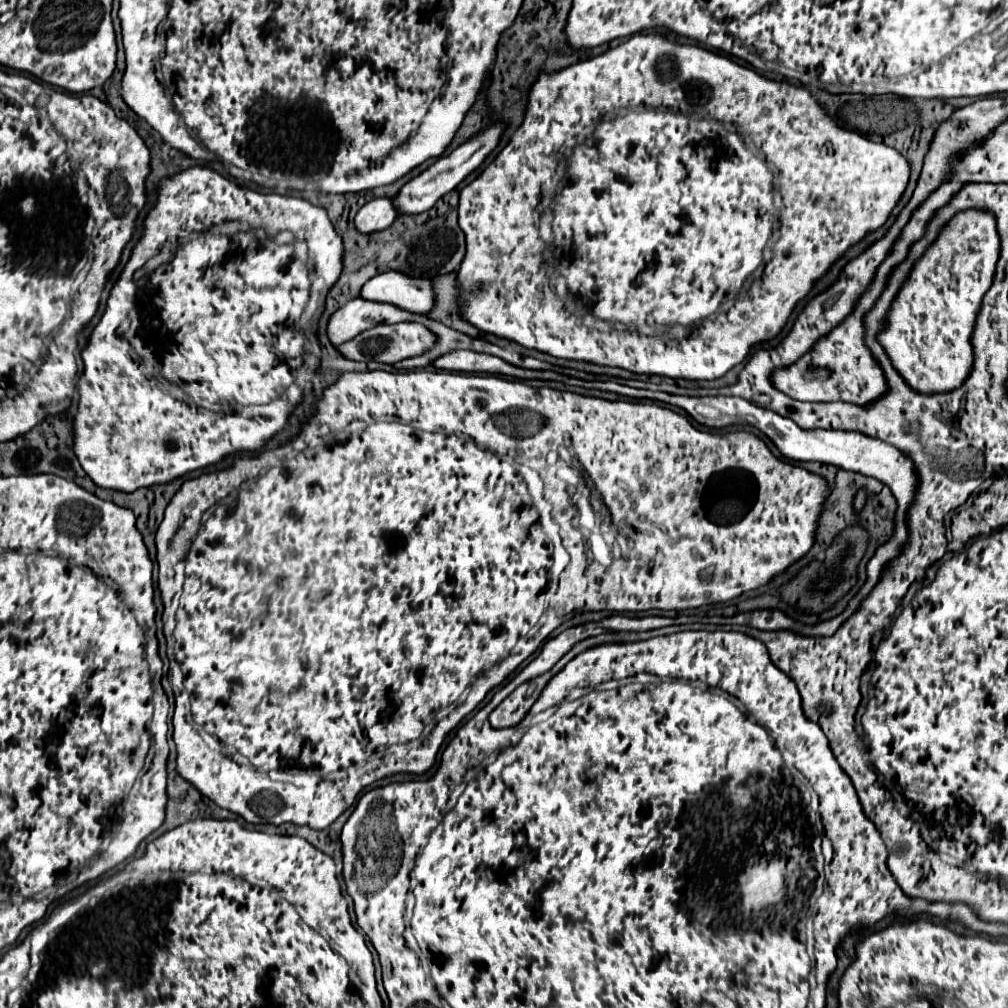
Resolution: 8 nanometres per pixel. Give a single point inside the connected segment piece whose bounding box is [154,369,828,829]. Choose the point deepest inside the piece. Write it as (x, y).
(344, 582)

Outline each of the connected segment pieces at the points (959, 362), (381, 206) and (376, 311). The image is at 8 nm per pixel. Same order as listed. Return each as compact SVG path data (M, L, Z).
M970 209L955 215L936 243L914 265L910 279L892 303L892 311L887 315L878 340L886 347L898 373L916 391L946 393L962 385L968 377L972 361L972 325L982 297L988 291L988 285L992 285L998 253L1000 237L996 237L994 215Z
M380 197L380 199L372 199L356 213L354 225L356 231L366 235L366 233L388 229L394 223L394 219L396 219L396 209L392 209L392 199Z
M356 297L330 315L326 333L332 345L342 345L352 339L352 333L362 333L380 321L414 321L414 317L418 317L418 313L404 313L394 305L372 303Z

